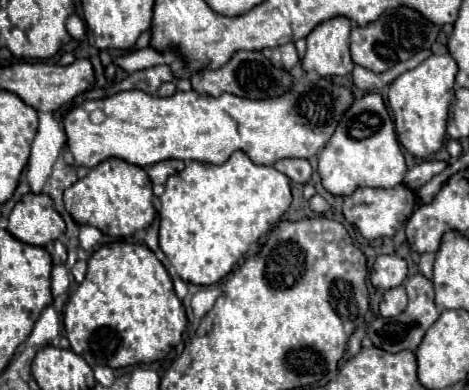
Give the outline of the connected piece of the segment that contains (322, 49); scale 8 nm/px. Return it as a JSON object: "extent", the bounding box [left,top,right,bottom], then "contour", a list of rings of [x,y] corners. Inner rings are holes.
{"extent":[302,16,354,76],"contour":[[[344,16],[330,18],[316,26],[306,36],[306,56],[302,68],[306,72],[318,72],[320,76],[346,76],[352,72],[354,62],[350,58],[350,28],[352,22]]]}

